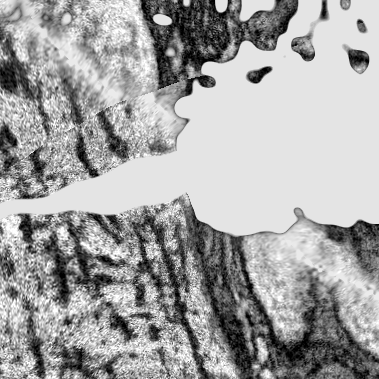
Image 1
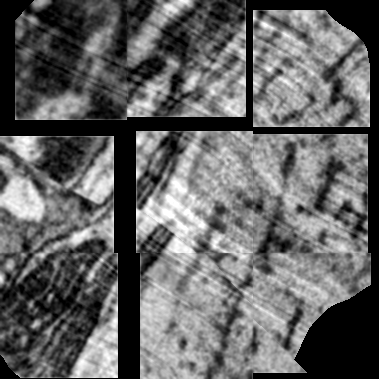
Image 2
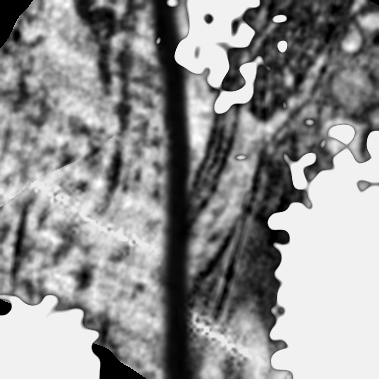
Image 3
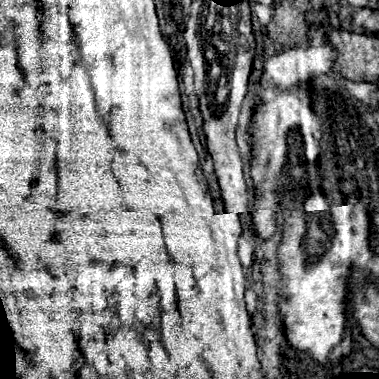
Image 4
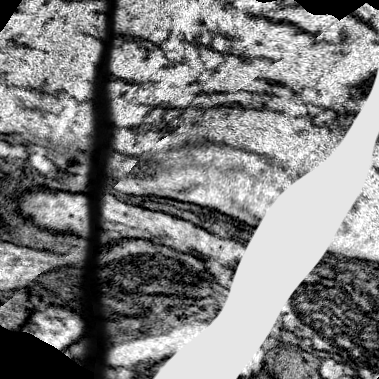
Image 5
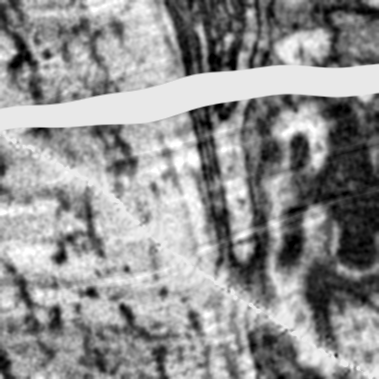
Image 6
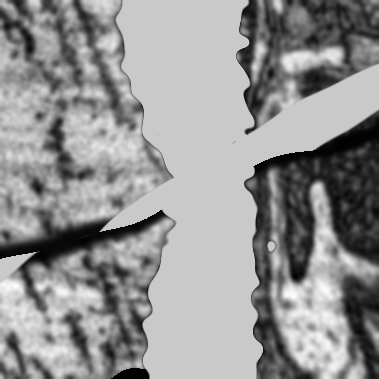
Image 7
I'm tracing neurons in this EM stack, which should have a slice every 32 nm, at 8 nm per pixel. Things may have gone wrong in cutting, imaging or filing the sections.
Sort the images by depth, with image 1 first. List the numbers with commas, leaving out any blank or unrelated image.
1, 5, 3, 2, 6, 4, 7

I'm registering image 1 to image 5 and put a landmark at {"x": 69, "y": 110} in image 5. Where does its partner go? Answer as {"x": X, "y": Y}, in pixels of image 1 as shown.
{"x": 207, "y": 350}

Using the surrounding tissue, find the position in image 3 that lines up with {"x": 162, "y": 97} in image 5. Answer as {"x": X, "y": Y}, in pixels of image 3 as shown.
{"x": 131, "y": 150}

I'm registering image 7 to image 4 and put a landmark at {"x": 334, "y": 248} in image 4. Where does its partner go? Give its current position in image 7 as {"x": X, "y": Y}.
{"x": 312, "y": 241}

